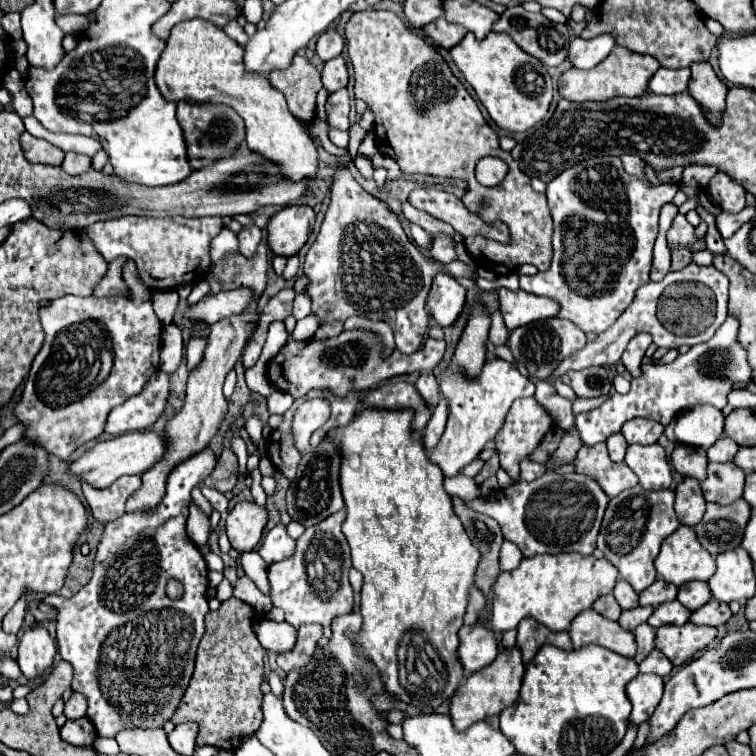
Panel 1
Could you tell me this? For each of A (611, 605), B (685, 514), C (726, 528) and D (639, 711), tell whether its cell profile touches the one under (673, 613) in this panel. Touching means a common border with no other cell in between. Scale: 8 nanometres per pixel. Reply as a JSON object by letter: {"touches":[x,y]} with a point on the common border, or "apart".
{"A":"apart","B":"apart","C":"apart","D":"apart"}

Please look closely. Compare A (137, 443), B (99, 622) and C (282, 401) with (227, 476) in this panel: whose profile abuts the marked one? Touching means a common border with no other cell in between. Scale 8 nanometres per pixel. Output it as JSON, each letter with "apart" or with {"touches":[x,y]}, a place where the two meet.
{"A":"apart","B":{"touches":[211,473]},"C":"apart"}

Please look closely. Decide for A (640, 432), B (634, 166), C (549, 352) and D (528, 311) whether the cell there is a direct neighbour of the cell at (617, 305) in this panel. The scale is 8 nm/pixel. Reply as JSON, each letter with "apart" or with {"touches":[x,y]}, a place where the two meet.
{"A":"apart","B":{"touches":[629,173]},"C":{"touches":[572,323]},"D":{"touches":[544,296]}}

